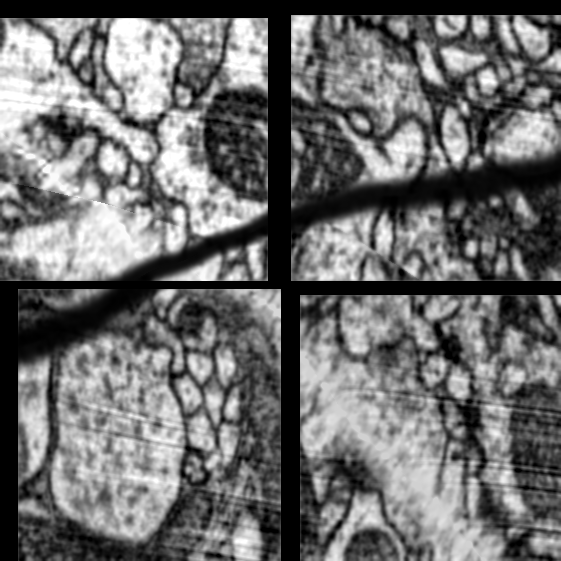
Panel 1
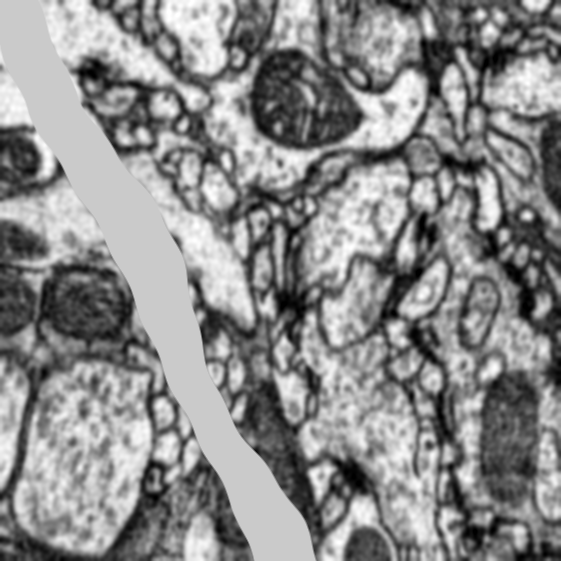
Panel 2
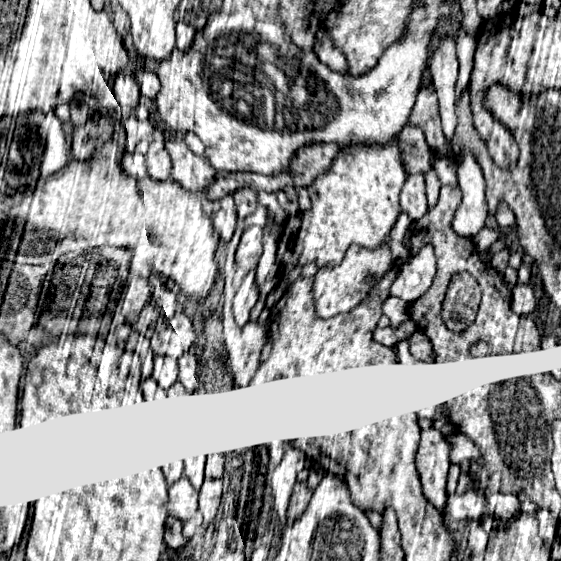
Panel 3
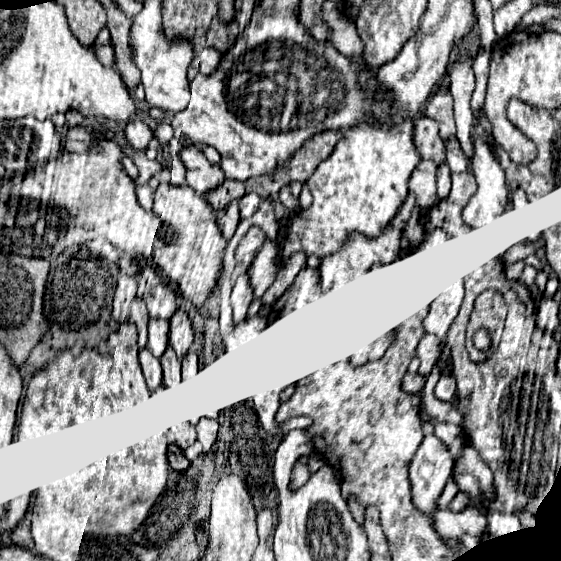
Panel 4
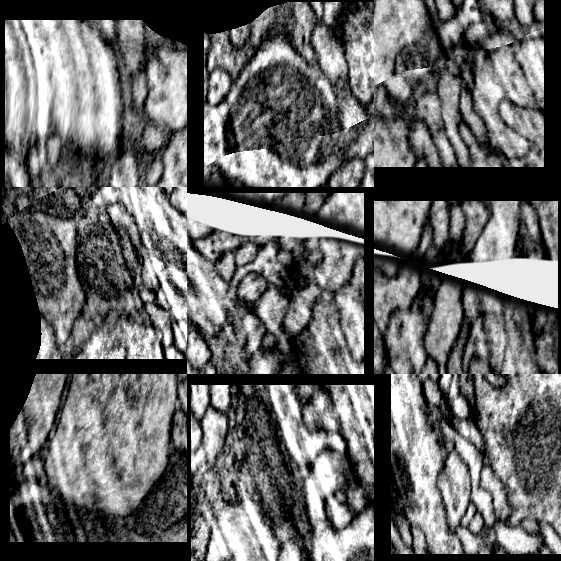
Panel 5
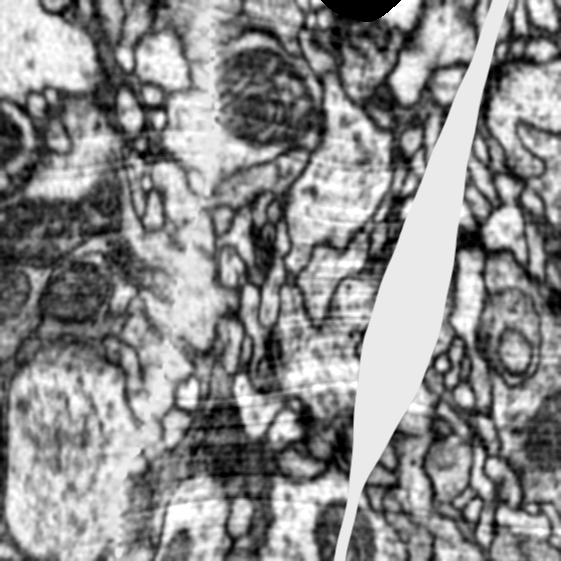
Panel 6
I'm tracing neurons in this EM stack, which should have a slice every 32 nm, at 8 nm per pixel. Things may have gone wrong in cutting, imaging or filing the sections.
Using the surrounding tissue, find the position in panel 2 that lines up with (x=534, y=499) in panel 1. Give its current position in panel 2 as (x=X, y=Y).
(x=496, y=490)

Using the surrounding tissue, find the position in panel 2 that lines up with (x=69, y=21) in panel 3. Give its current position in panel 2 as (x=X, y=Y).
(x=76, y=0)

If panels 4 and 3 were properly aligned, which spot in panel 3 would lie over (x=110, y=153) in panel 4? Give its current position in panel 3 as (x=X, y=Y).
(x=113, y=155)

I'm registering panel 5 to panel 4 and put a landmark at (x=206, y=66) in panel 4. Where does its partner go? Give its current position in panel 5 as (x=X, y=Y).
(x=216, y=91)

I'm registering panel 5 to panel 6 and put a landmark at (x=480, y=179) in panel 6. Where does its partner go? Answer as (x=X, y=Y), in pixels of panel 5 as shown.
(x=461, y=159)

